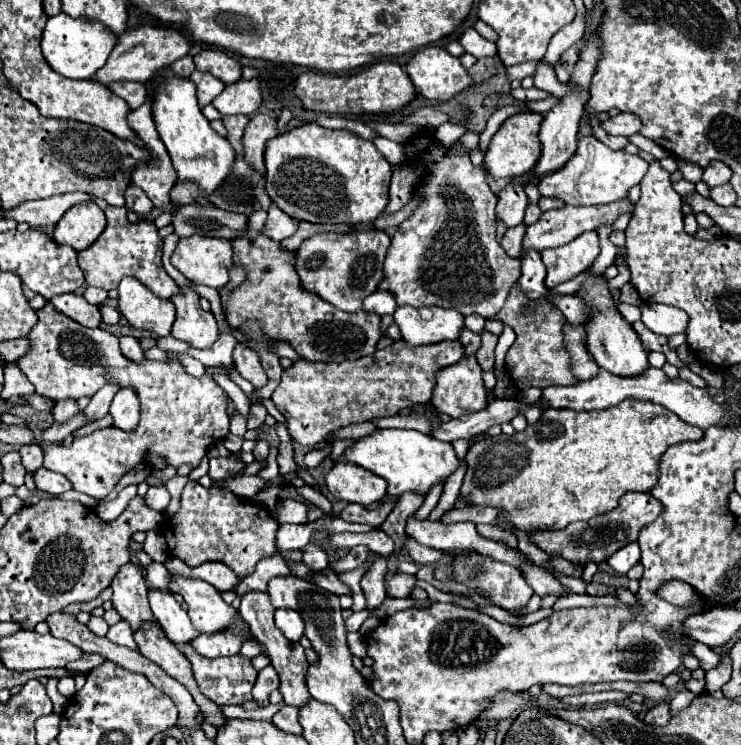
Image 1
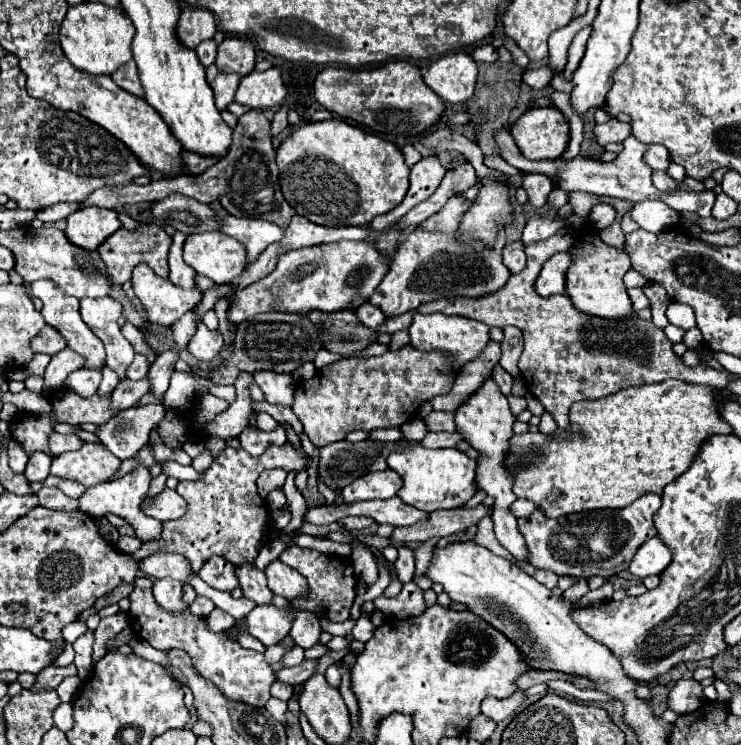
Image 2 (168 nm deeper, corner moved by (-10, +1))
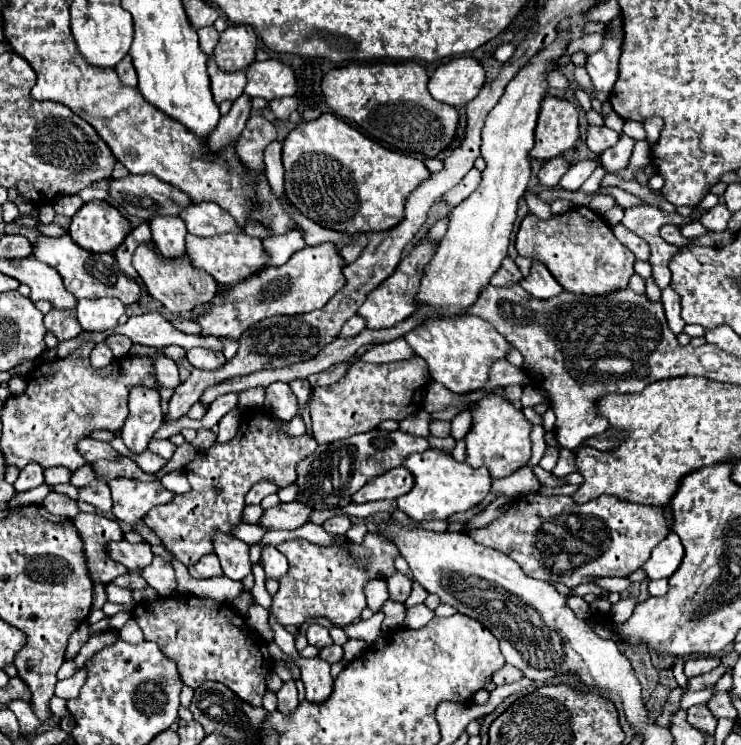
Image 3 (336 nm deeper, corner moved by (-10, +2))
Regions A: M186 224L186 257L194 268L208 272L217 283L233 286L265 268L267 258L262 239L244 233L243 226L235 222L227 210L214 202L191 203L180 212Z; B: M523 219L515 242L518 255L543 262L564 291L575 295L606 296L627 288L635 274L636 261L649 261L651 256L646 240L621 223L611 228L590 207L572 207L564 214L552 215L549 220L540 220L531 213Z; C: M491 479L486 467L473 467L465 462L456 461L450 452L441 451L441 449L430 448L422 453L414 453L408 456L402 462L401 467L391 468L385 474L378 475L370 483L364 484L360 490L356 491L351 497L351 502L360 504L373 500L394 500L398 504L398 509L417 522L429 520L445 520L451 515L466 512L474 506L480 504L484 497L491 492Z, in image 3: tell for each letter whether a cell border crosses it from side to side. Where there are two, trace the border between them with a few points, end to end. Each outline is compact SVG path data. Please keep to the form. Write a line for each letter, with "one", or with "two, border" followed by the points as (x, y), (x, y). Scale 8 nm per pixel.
A: two, border (187, 233), (201, 236), (213, 236), (230, 231), (243, 233)
B: two, border (611, 228), (613, 235), (637, 259)
C: two, border (401, 466), (403, 465), (409, 471), (413, 478), (413, 483), (408, 492), (396, 499)

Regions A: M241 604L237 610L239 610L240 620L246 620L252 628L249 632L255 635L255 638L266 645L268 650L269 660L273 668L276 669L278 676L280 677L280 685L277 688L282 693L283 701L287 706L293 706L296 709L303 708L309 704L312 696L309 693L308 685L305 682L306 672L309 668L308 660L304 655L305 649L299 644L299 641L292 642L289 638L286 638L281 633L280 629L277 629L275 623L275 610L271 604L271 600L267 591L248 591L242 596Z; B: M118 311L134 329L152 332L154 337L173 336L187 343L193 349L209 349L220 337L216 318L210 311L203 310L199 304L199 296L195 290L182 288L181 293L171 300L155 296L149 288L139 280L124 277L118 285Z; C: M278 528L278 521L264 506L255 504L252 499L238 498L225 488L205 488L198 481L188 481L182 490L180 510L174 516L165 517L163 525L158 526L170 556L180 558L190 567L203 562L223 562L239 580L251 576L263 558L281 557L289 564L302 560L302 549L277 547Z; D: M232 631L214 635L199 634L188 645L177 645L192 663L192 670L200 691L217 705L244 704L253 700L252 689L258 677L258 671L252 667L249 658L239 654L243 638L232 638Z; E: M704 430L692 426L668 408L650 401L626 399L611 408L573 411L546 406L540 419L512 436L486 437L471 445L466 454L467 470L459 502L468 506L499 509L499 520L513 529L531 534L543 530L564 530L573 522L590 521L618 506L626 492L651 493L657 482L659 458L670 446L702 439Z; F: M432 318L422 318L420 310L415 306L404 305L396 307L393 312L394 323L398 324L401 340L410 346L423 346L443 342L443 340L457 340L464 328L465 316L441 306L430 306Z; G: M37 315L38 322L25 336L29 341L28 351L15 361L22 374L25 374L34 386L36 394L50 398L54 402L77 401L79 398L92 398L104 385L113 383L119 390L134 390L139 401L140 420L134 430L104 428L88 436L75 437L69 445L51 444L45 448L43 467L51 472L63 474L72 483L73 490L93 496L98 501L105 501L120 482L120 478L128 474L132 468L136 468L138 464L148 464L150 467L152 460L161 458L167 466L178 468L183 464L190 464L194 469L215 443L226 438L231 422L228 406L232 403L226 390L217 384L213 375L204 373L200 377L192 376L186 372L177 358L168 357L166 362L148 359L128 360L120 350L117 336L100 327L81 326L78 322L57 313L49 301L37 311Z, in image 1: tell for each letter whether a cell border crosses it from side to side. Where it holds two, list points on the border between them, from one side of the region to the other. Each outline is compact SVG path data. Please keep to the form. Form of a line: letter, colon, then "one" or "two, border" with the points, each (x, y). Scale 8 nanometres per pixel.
A: one
B: two, border (171, 300), (174, 306), (171, 334)
C: one
D: two, border (191, 643), (190, 647), (203, 657), (212, 658), (238, 653)
E: one
F: one
G: one

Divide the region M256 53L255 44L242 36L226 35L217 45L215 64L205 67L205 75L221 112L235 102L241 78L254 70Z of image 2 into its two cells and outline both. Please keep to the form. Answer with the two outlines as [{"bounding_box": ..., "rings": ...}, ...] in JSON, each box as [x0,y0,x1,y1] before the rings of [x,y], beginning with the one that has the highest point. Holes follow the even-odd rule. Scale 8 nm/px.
[{"bounding_box":[215,35,256,77],"rings":[[[226,35],[217,45],[215,65],[219,71],[245,77],[255,68],[256,46],[250,39],[242,36]]]},{"bounding_box":[205,64,241,112],"rings":[[[215,64],[205,67],[205,75],[213,91],[216,107],[222,112],[230,103],[235,102],[235,93],[241,77],[223,73]]]}]

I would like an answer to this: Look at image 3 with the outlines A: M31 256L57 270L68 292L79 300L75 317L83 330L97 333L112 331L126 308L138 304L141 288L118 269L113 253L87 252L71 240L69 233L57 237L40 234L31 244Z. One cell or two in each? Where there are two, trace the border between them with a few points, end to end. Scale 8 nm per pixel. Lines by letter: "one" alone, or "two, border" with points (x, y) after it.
A: two, border (79, 301), (86, 297), (114, 296), (118, 297), (127, 306)

